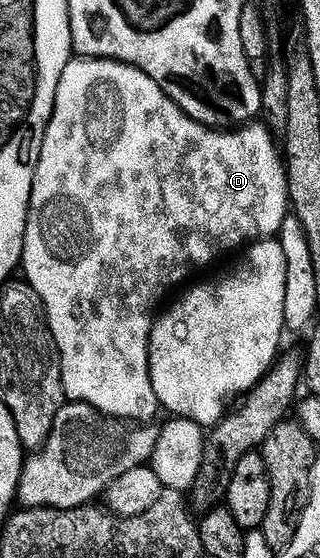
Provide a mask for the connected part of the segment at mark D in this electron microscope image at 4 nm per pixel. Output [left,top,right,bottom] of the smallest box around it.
[19,57,288,424]

